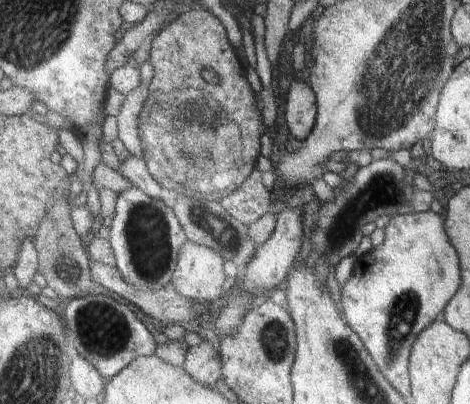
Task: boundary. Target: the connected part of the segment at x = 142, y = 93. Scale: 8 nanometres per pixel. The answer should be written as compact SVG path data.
M140 83L138 89L134 89L126 96L120 111L117 114L117 127L119 139L124 143L129 153L136 157L144 158L144 146L142 136L139 134L139 120L142 109L149 100L150 84Z

